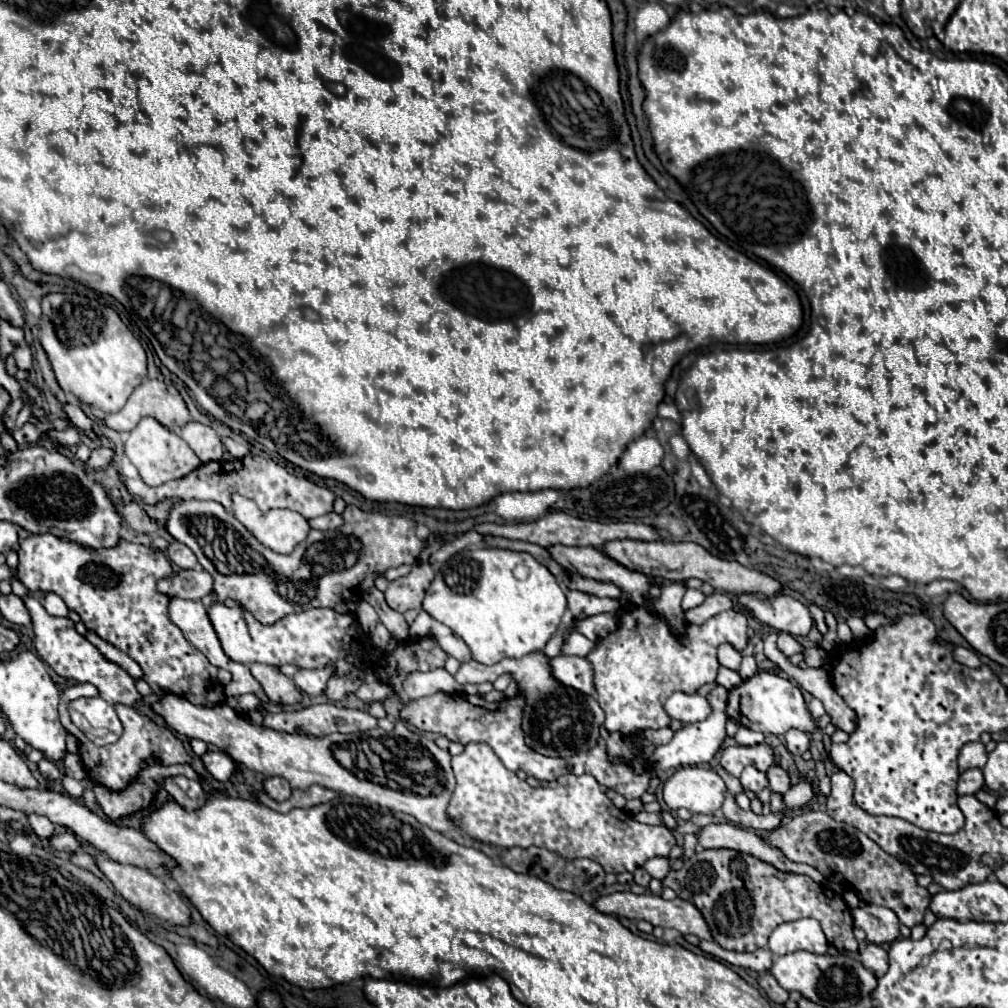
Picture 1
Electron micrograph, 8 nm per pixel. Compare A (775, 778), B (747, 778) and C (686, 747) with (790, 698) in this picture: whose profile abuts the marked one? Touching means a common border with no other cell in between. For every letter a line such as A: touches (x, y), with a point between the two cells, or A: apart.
A: apart
B: apart
C: touches (726, 704)

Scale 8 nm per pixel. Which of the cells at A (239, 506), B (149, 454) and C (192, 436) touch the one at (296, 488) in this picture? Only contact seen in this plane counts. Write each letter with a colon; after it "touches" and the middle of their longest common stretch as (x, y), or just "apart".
A: touches (263, 510)
B: touches (172, 479)
C: touches (211, 460)

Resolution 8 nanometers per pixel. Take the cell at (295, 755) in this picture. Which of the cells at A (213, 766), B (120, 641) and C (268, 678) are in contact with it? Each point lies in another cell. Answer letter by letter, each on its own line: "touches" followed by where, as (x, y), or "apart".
A: touches (226, 754)
B: touches (195, 704)
C: apart

